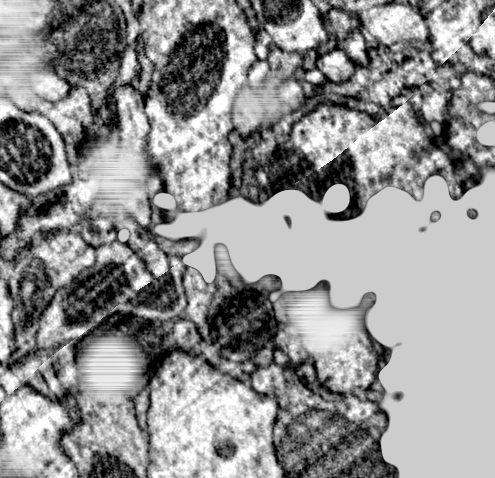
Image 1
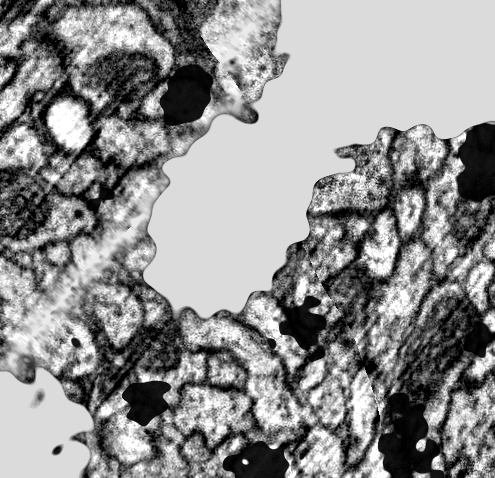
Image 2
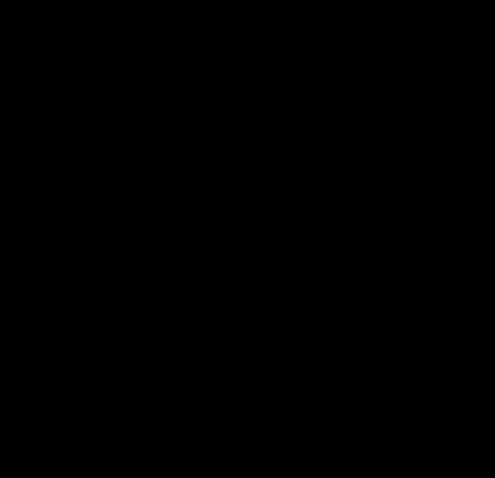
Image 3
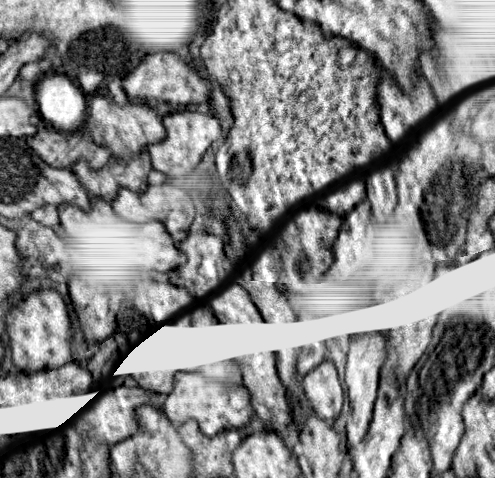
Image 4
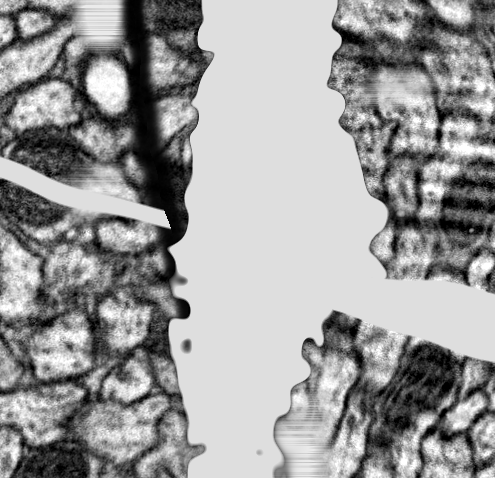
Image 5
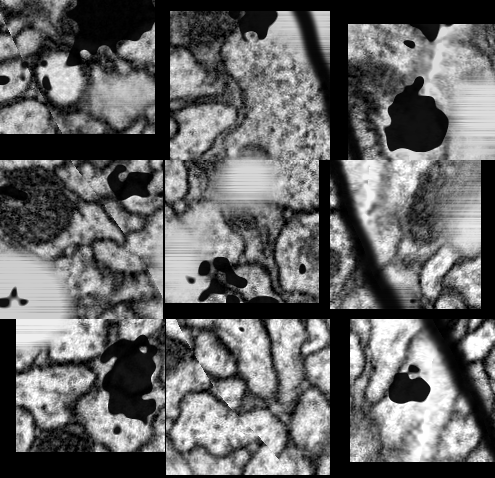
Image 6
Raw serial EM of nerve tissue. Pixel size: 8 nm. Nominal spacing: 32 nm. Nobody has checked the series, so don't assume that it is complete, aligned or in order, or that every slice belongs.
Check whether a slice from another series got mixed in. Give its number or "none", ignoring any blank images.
1

